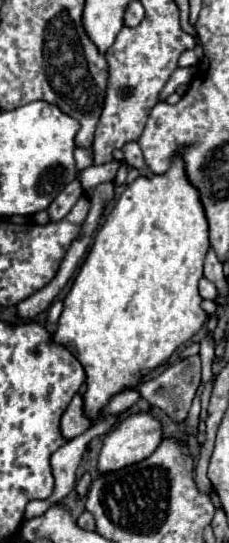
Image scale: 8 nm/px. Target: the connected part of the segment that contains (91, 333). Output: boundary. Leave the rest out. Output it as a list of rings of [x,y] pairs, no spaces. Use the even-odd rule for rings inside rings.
[[[182,153],[174,155],[166,173],[152,177],[140,175],[126,185],[94,237],[94,245],[64,299],[64,311],[54,333],[54,341],[70,347],[86,371],[84,413],[92,423],[100,419],[100,409],[112,395],[132,387],[140,375],[162,365],[178,345],[188,341],[202,327],[208,315],[200,307],[198,281],[202,279],[208,249],[206,213],[202,211],[198,189],[188,181]]]

